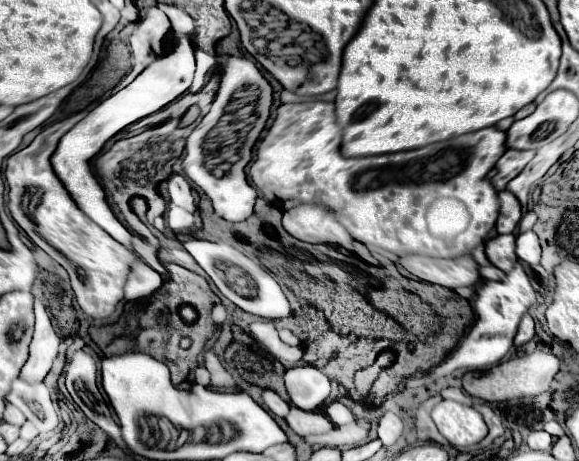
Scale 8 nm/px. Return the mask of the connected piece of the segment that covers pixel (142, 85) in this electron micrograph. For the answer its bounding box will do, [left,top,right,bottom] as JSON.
[51,35,195,251]

